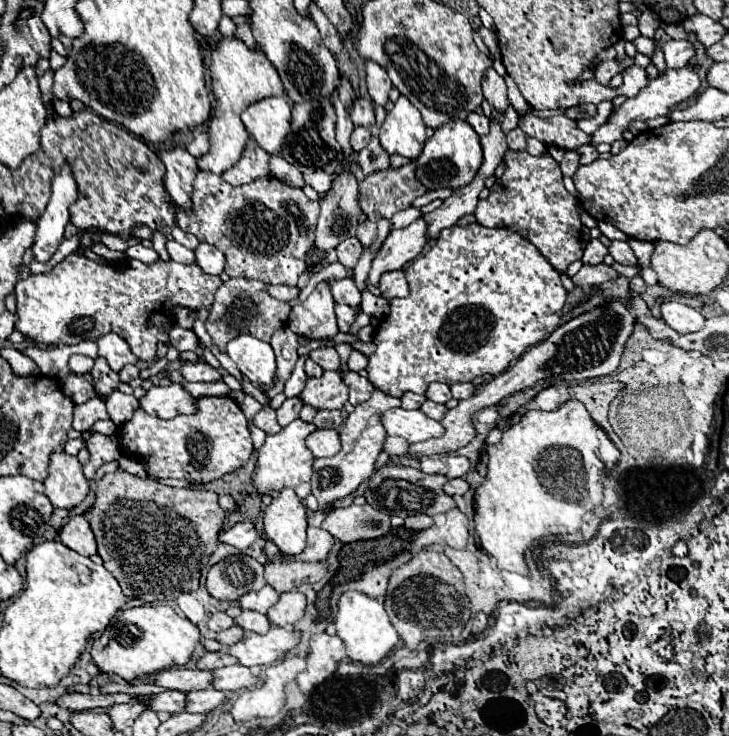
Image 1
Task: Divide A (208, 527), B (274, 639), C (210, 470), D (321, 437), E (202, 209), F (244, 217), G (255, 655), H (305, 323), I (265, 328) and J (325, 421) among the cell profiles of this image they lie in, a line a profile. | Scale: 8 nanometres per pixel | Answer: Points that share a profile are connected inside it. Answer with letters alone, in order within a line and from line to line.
A
B G
C
D
E F
H
I
J

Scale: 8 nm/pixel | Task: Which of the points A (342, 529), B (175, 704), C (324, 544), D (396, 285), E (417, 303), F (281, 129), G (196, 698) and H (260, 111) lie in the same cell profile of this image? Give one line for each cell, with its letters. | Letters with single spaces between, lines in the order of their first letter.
A
B
C
D
E
F H
G

